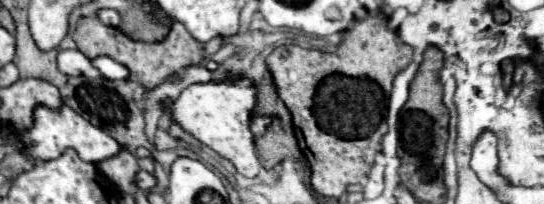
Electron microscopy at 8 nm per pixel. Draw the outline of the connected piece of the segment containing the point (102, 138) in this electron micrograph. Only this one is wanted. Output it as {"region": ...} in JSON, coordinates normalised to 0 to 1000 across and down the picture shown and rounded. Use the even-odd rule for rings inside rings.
{"region":[[[72,520],[64,539],[64,608],[50,637],[35,637],[35,667],[53,716],[50,765],[75,775],[75,784],[108,775],[119,735],[134,725],[149,784],[167,794],[167,804],[182,804],[186,784],[208,775],[222,745],[222,716],[204,667],[197,667],[197,647],[189,647],[186,627],[175,627],[171,608],[153,588],[142,549],[131,549],[131,529],[123,529],[123,520],[116,520],[108,549],[97,549],[90,529]]]}

